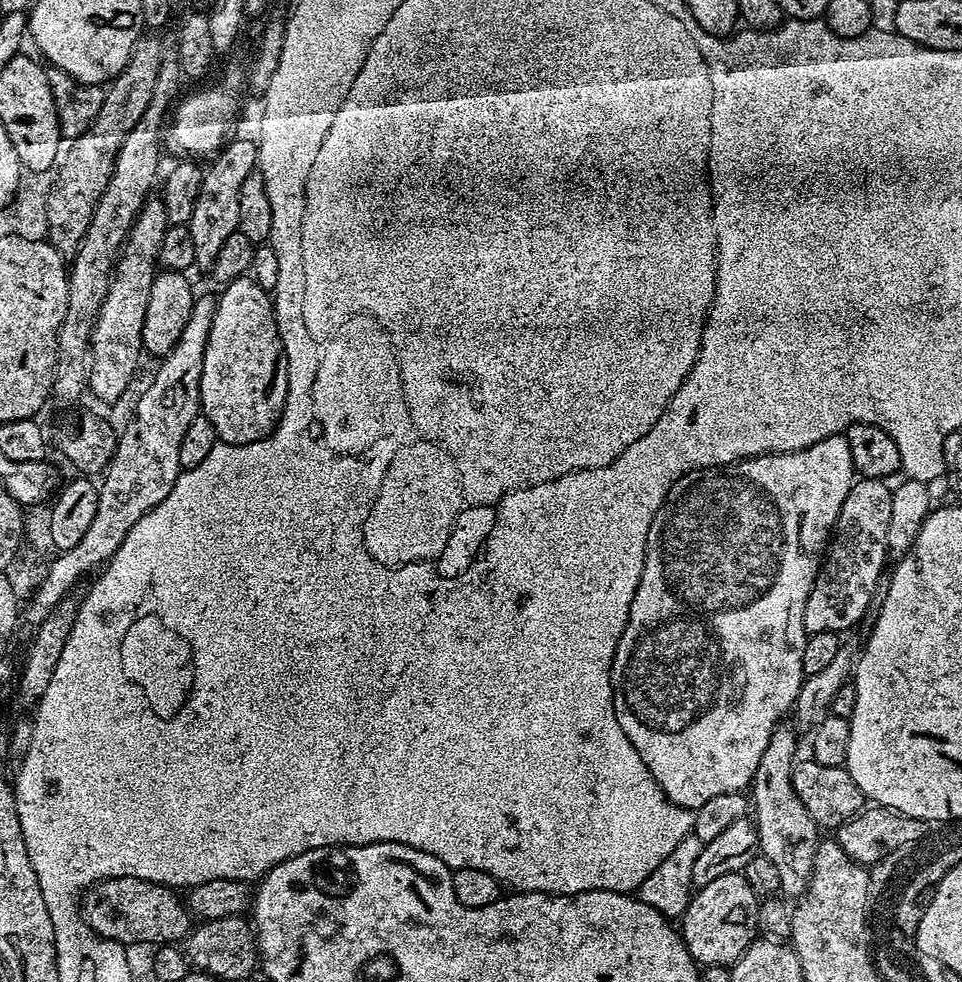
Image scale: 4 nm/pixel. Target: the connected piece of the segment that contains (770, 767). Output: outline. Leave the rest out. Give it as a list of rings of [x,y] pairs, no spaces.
[[[777,725],[771,732],[750,785],[750,800],[759,853],[769,858],[777,867],[781,893],[785,897],[798,898],[813,877],[820,828],[806,810],[801,797],[794,793],[792,765],[796,762],[796,736],[790,727],[784,725]]]

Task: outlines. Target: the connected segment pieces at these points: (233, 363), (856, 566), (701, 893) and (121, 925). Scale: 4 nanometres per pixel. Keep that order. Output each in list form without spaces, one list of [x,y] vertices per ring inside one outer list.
[[[251,275],[223,285],[202,362],[200,406],[225,444],[253,444],[271,437],[288,397],[288,358],[276,325],[273,297]]]
[[[857,479],[832,529],[827,549],[816,571],[814,586],[806,598],[804,607],[804,631],[835,632],[844,634],[868,612],[872,604],[872,595],[876,592],[876,583],[880,580],[880,571],[888,556],[886,530],[890,526],[890,502],[892,488],[880,480]]]
[[[739,872],[724,874],[714,882],[695,889],[682,917],[682,935],[686,950],[697,965],[735,964],[737,958],[757,939],[757,905],[757,894]]]
[[[110,878],[102,880],[99,884],[93,884],[82,896],[82,911],[84,920],[90,926],[90,930],[103,940],[110,940],[113,944],[152,944],[151,946],[163,946],[176,944],[183,941],[193,927],[194,920],[190,915],[185,901],[180,900],[173,889],[164,884],[146,882],[142,878]]]

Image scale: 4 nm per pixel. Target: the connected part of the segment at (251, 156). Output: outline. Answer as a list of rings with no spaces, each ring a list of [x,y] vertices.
[[[229,139],[218,152],[215,153],[212,165],[204,168],[202,190],[198,190],[198,202],[194,202],[194,214],[188,219],[190,238],[194,238],[195,267],[204,270],[211,269],[212,263],[218,258],[218,250],[230,238],[230,234],[238,231],[238,194],[242,190],[242,182],[250,178],[252,172],[257,171],[260,150],[255,139]]]

